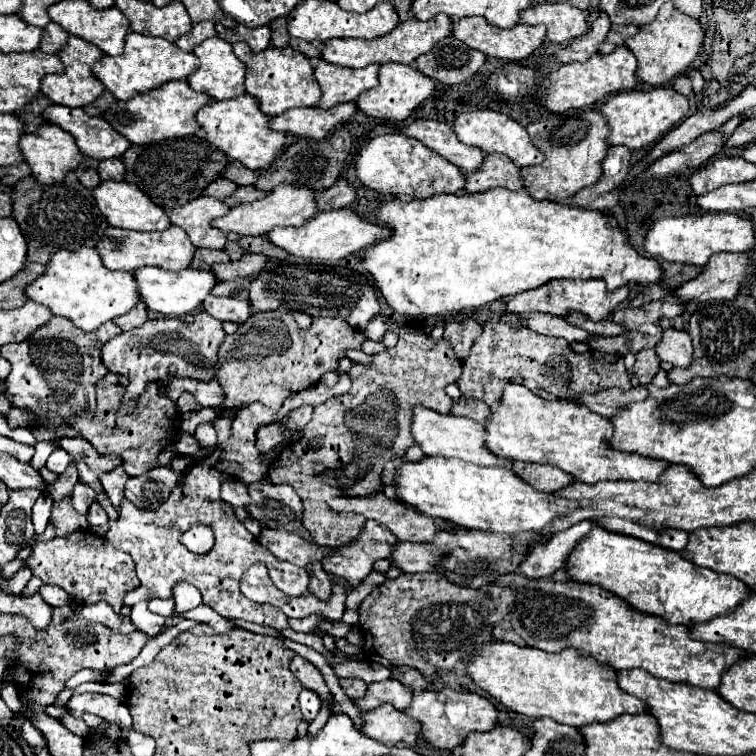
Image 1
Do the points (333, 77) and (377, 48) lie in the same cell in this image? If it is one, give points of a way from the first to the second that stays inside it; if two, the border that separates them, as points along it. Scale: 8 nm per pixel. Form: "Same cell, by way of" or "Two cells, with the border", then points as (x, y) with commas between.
Two cells, with the border (319, 59), (324, 60), (329, 64), (334, 64), (336, 67), (354, 69), (366, 68), (368, 65), (373, 64), (380, 65)

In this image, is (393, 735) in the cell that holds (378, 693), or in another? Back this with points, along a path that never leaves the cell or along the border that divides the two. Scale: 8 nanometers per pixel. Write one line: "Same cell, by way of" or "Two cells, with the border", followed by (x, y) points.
Two cells, with the border (362, 713), (368, 712), (373, 708), (378, 708), (381, 704), (386, 703), (391, 704), (391, 706), (395, 707), (397, 710), (403, 711)

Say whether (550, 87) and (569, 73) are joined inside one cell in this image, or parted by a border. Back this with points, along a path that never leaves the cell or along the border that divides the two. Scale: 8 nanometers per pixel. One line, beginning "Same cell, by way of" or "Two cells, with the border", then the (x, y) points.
Same cell, by way of (562, 82)

